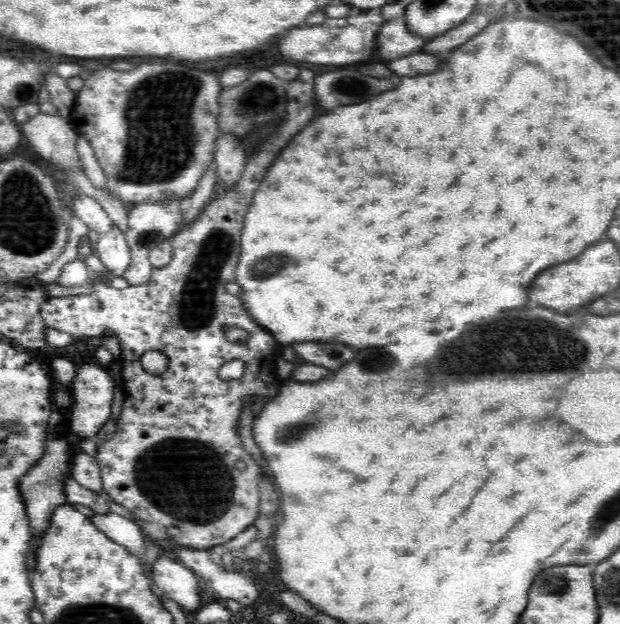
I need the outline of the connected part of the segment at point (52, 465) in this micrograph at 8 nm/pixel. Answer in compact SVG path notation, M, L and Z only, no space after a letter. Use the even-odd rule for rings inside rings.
M58 434L55 439L47 442L45 453L37 465L19 481L21 494L26 502L26 512L30 519L30 530L32 531L29 555L27 555L29 575L34 572L36 549L39 547L40 537L45 529L49 527L53 512L60 505L67 503L64 492L64 479L70 474L72 457L73 454L69 451L69 442L65 437L60 438L60 434Z

